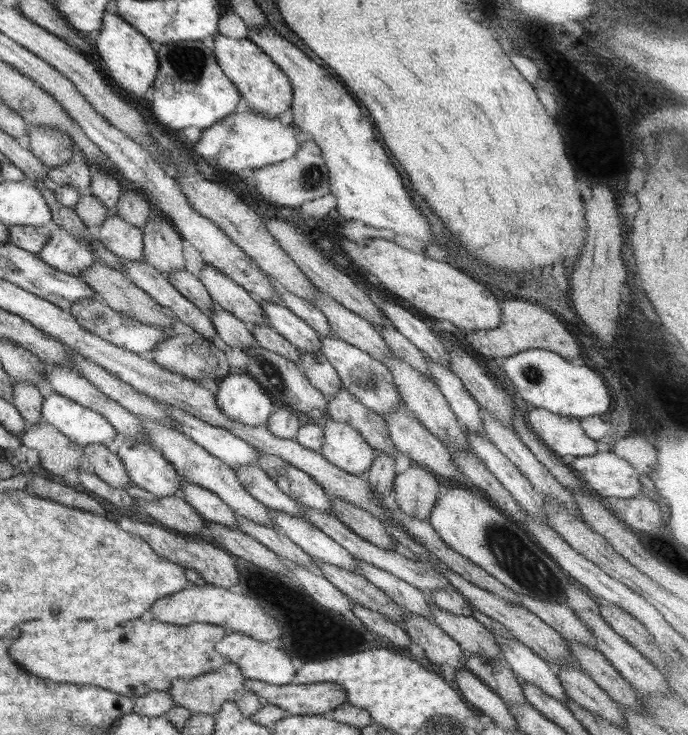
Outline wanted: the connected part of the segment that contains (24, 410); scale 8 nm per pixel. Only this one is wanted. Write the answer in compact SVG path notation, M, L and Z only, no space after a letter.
M14 381L11 403L25 418L27 425L32 425L41 420L44 396L32 381Z

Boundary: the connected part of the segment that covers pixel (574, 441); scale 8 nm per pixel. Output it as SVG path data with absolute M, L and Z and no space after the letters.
M536 407L527 413L530 428L559 457L570 454L578 458L598 452L598 441L590 438L580 427L581 419L561 417Z

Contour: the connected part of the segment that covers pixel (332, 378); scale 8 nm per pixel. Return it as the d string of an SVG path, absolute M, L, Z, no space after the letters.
M300 351L299 366L306 374L310 384L317 388L326 398L336 395L343 385L337 370L320 351Z

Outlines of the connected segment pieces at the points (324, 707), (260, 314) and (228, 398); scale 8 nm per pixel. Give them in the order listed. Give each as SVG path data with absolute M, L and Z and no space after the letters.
M246 680L245 688L266 703L274 704L289 715L325 715L346 703L346 690L335 682L274 685L258 680Z
M206 264L200 270L198 278L206 286L212 300L232 315L236 315L248 329L251 330L256 324L267 323L261 303L232 278L222 274L222 271Z
M228 374L217 385L215 397L220 410L244 425L266 424L278 407L265 388L250 375Z

